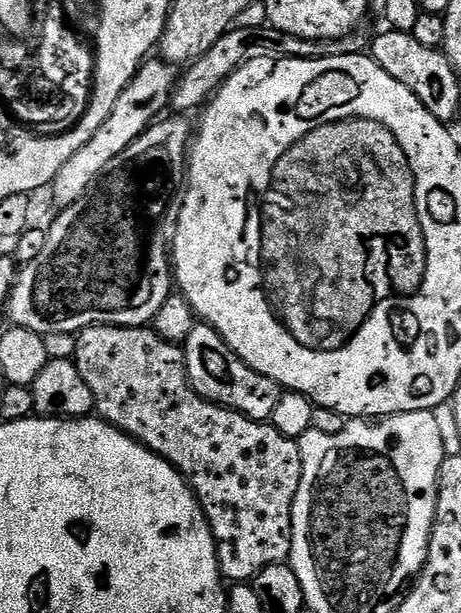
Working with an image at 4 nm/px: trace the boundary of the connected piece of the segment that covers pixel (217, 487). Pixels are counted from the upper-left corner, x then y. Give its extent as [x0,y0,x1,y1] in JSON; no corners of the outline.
[74,324,302,582]

